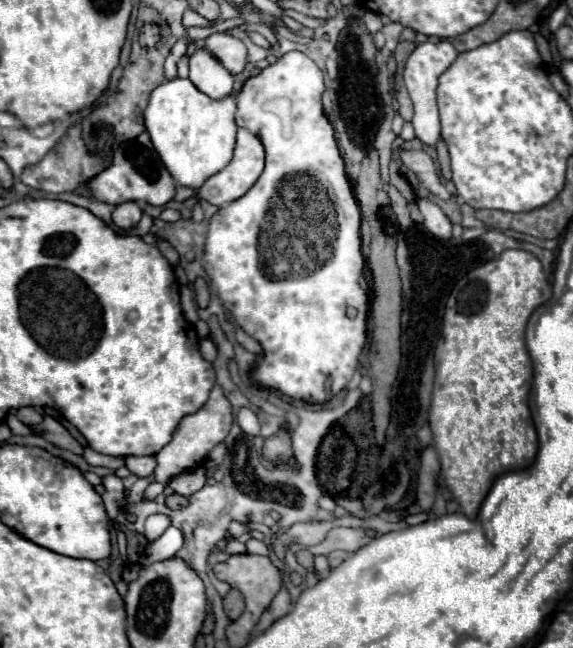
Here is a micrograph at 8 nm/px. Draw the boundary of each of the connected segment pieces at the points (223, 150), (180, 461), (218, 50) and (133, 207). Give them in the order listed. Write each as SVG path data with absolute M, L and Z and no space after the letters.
M176 77L164 81L152 91L150 103L144 111L146 131L178 185L198 189L210 175L218 173L230 163L238 131L234 111L234 97L228 95L222 99L212 99L198 91L190 79Z
M214 385L212 391L210 391L210 399L206 401L206 405L198 413L184 417L180 421L180 425L178 425L172 441L160 453L156 453L158 465L156 465L156 471L154 471L154 481L168 485L176 475L180 475L180 473L196 467L198 463L202 463L206 459L206 455L218 443L224 441L224 437L228 435L230 427L232 427L232 405L226 399L222 387Z
M230 33L210 35L208 39L204 39L204 47L210 49L232 75L240 73L248 63L246 45L238 37L230 35Z
M132 201L118 205L116 211L112 213L114 225L120 227L120 229L124 229L124 231L136 227L140 223L140 217L142 217L142 209L138 207L138 203L132 203Z

